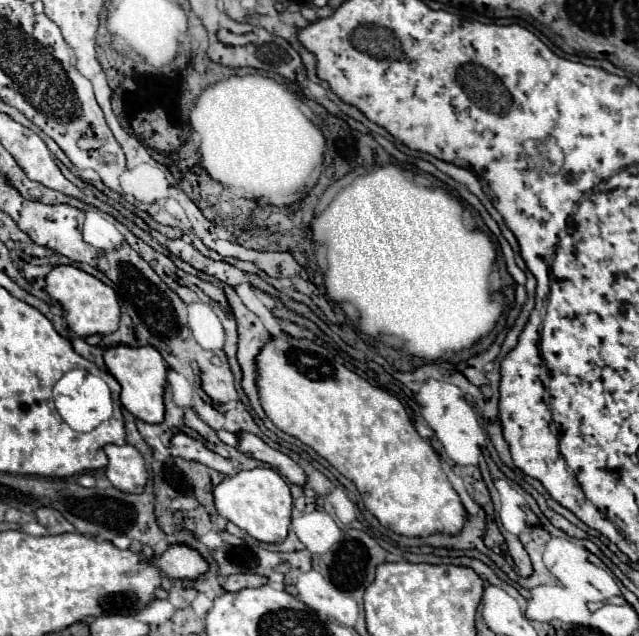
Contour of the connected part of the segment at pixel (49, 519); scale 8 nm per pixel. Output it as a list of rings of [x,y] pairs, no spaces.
[[[40,507],[36,511],[36,519],[40,525],[44,525],[48,529],[50,535],[60,535],[60,533],[70,533],[70,531],[76,531],[66,519],[64,515],[58,511],[58,509],[52,509],[52,507]]]

